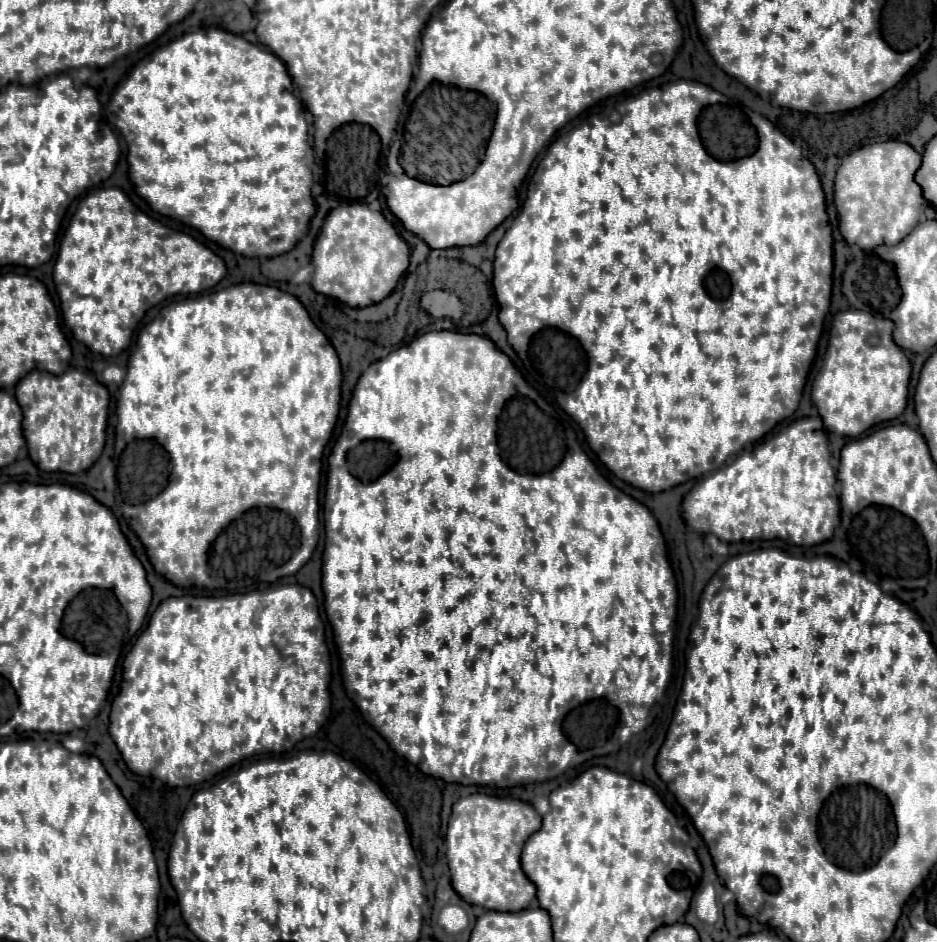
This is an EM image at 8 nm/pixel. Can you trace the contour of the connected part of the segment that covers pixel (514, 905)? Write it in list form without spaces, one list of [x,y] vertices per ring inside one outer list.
[[[471,794],[453,806],[447,826],[447,862],[453,890],[467,902],[495,912],[521,912],[535,900],[535,886],[523,874],[519,856],[525,840],[541,828],[541,816],[521,800]]]

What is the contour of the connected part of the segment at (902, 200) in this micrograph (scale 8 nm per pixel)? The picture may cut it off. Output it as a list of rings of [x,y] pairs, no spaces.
[[[877,142],[849,154],[837,170],[833,202],[839,212],[839,232],[849,246],[871,250],[903,240],[921,220],[921,188],[913,176],[921,156],[905,142]]]

